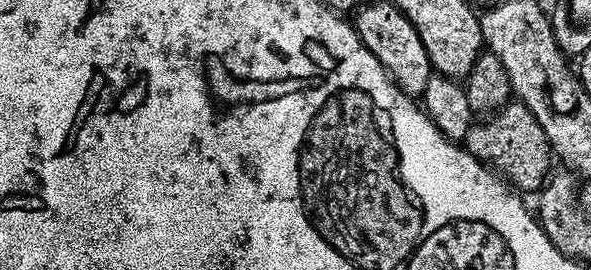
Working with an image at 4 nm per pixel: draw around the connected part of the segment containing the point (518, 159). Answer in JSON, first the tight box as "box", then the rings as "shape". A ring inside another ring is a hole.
{"box":[467,100,551,191],"shape":[[[510,100],[486,122],[489,123],[482,130],[470,129],[467,139],[469,153],[474,154],[478,162],[492,163],[505,181],[518,191],[540,191],[551,174],[551,151],[547,136],[543,136],[543,128],[539,128],[539,120],[531,116],[531,108],[527,108],[519,101]]]}

